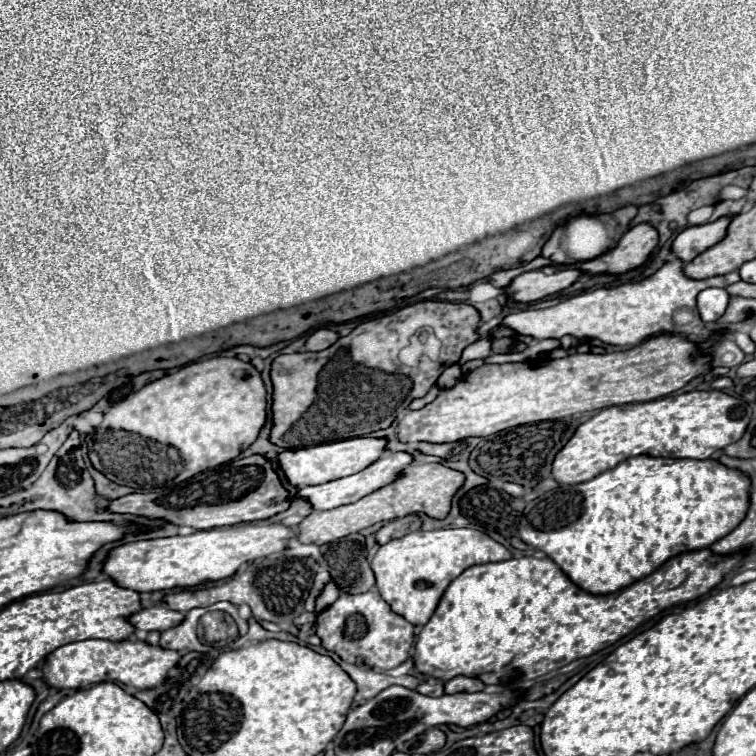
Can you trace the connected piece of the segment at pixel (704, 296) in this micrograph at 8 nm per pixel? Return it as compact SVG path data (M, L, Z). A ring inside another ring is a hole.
M707 288L697 296L697 308L703 322L715 322L721 318L729 304L729 294L725 288Z

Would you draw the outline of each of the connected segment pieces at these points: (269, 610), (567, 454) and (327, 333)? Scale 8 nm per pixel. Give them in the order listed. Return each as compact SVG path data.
M271 554L269 558L255 560L239 570L233 578L225 580L223 584L173 592L165 596L165 602L171 610L179 610L187 614L193 608L205 608L215 602L227 600L235 606L247 604L257 620L269 620L275 624L291 622L303 612L305 600L313 588L313 580L317 574L317 562L313 558L291 558L287 554Z
M719 390L685 392L643 404L611 406L583 422L553 460L553 478L559 484L587 482L615 468L631 456L663 456L707 460L713 452L741 440L751 420L751 408L735 396Z
M319 328L319 330L315 330L315 332L307 338L307 342L305 342L305 350L311 350L311 352L325 350L325 348L333 346L333 344L337 342L337 338L339 338L337 332L329 330L329 328Z

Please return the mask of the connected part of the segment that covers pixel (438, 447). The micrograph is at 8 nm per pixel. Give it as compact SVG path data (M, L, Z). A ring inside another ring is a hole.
M419 442L417 448L425 454L433 454L439 458L449 458L451 450L457 446L457 442L449 442L449 444L429 444L429 442Z

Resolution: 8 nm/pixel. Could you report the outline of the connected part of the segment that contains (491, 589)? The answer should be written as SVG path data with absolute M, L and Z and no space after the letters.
M707 548L697 552L685 552L667 560L659 570L655 570L647 578L605 596L593 596L577 588L551 558L529 556L519 560L511 558L505 562L471 566L449 584L439 602L439 608L423 626L415 642L413 662L417 672L431 678L439 678L443 682L449 682L455 676L477 678L481 674L487 674L487 678L491 678L489 684L529 686L539 676L545 676L553 670L567 666L577 658L591 656L597 650L615 644L625 634L635 630L645 620L657 616L659 612L703 596L713 586L717 586L723 576L741 562L741 558L741 554L713 556Z

